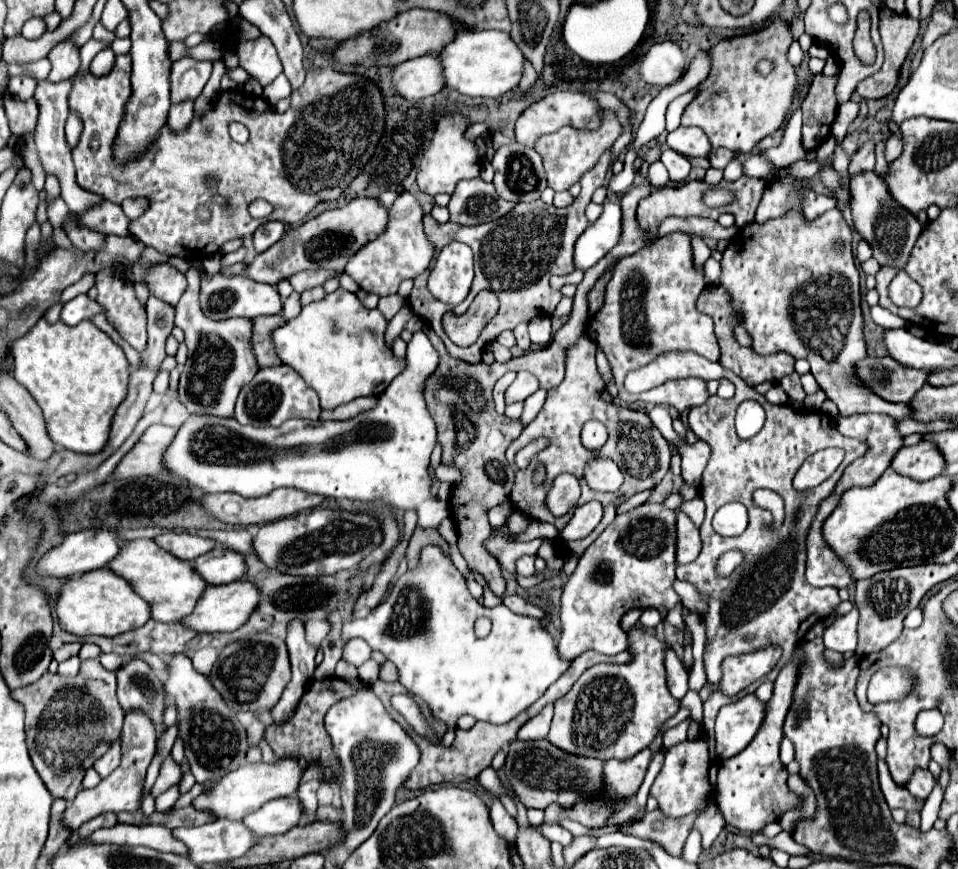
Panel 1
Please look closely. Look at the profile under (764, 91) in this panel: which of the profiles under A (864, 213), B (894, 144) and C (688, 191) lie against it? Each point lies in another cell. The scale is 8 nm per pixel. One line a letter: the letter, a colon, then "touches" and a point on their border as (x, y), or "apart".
A: apart
B: apart
C: apart

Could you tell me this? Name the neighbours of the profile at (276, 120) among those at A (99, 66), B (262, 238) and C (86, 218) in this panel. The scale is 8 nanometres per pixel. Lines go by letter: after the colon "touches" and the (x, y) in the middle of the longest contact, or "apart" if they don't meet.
A: touches (107, 73)
B: touches (261, 225)
C: touches (112, 200)

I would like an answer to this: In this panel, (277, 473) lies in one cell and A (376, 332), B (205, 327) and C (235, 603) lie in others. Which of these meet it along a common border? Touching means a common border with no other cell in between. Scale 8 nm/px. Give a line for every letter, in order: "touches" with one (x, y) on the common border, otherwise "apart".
A: touches (395, 377)
B: touches (212, 415)
C: apart

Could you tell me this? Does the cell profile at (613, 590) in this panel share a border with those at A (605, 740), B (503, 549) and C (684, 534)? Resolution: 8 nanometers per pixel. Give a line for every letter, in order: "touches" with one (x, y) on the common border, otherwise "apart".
A: touches (629, 640)
B: apart
C: touches (676, 538)

